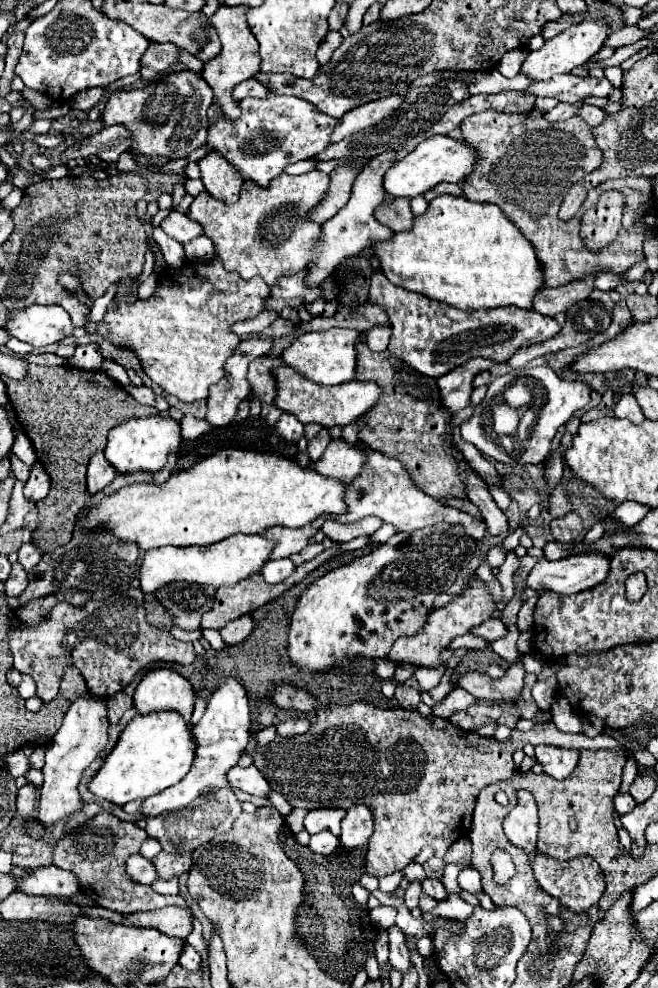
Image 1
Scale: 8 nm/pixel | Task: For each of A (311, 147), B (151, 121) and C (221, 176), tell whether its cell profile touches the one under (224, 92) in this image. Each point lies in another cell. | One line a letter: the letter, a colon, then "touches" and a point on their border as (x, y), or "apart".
A: touches (235, 118)
B: touches (208, 86)
C: apart

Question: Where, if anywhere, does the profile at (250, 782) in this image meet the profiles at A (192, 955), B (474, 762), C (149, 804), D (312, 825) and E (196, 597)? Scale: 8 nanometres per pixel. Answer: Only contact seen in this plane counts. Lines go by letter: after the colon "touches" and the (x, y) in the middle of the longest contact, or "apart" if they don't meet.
A: apart
B: touches (263, 776)
C: touches (226, 775)
D: apart
E: apart

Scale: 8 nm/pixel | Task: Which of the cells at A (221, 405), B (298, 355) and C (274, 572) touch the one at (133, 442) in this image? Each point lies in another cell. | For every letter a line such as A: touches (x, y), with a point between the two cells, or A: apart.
A: apart
B: apart
C: apart

